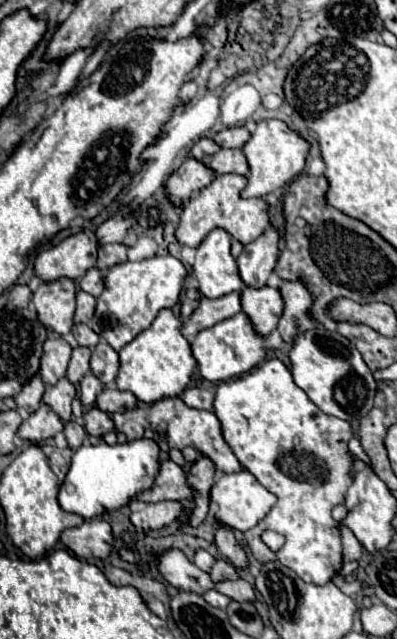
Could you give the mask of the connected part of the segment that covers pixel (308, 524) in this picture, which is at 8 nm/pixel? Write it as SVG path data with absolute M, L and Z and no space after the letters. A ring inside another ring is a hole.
M278 358L262 362L258 368L254 368L254 372L218 384L214 414L222 424L222 434L226 442L230 444L242 466L248 472L252 472L258 478L258 482L278 498L278 502L266 514L266 518L262 518L254 528L244 532L254 558L262 564L280 562L282 566L294 570L308 584L326 584L328 580L332 580L342 568L342 544L338 522L332 518L330 512L334 506L344 502L346 490L354 482L354 458L348 450L348 442L354 436L350 422L328 416L314 402L310 402L306 392L294 384L288 366ZM264 530L274 530L286 538L284 546L278 552L272 552L260 540L260 534Z

